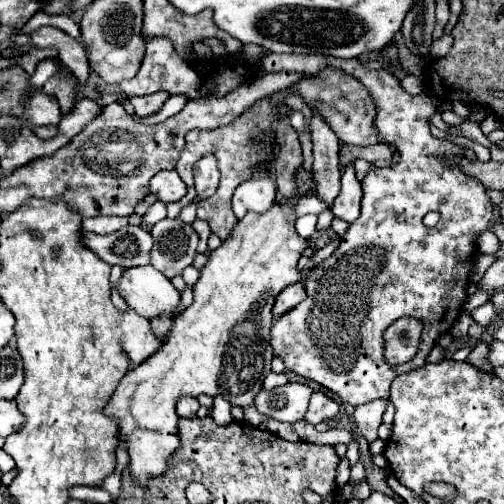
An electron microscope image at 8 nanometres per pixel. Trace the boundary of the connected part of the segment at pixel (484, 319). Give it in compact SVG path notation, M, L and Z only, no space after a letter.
M491 301L478 307L472 312L472 318L479 324L486 326L496 317L496 311Z

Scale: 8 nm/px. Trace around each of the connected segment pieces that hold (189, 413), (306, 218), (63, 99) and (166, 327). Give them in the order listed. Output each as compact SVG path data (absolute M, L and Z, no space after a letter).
M182 397L176 405L176 411L180 417L186 417L186 419L196 419L196 413L200 409L200 403L194 399L194 397Z
M304 215L296 219L295 229L304 237L310 239L316 231L316 215Z
M50 77L48 81L46 81L46 85L43 86L42 91L46 95L54 95L56 99L58 99L58 103L60 103L60 109L62 109L62 113L68 113L72 107L74 107L74 103L76 103L76 93L78 93L78 87L80 87L80 83L68 83L66 79L60 79L60 77Z
M164 315L164 317L152 319L150 323L152 323L152 331L154 331L154 335L156 335L160 341L164 341L166 335L168 335L168 331L170 331L170 327L172 327L172 319Z

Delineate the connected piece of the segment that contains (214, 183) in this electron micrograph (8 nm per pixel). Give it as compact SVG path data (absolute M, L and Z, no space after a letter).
M204 155L194 165L194 187L198 197L210 197L214 195L218 187L220 171L218 171L218 159L216 155Z

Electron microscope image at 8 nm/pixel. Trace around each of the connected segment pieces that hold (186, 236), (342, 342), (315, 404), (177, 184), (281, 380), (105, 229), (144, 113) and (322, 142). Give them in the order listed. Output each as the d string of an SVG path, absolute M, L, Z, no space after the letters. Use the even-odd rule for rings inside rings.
M162 219L150 233L154 237L150 263L168 279L182 273L182 269L192 263L198 245L198 235L192 225L178 219Z
M268 53L260 61L254 75L278 73L278 71L296 71L304 75L316 75L328 65L338 67L362 81L362 85L372 95L372 101L376 103L376 113L378 113L376 125L380 133L384 135L386 143L396 145L396 151L400 153L400 161L394 167L372 169L362 179L364 197L362 197L360 217L354 223L350 223L348 231L340 239L338 249L326 261L318 263L306 273L306 279L304 279L306 299L292 311L272 321L270 345L274 349L274 357L280 357L288 371L294 371L306 379L312 379L324 385L326 389L336 393L344 403L350 403L356 407L362 403L370 403L374 399L388 399L388 389L394 377L398 373L408 373L412 369L422 367L426 363L428 353L436 345L436 341L454 327L468 299L466 289L470 285L470 273L474 267L478 235L488 231L490 225L494 223L494 205L488 197L488 189L480 181L470 177L468 173L462 173L462 167L458 165L458 161L464 159L464 147L450 143L446 139L432 137L430 127L428 127L428 117L436 113L438 97L434 97L430 91L422 91L420 95L412 97L400 87L400 81L384 69L368 71L356 59L330 59L324 55ZM428 211L438 211L442 215L434 229L422 225L422 217ZM404 315L424 321L422 341L418 347L420 351L410 363L390 367L382 355L380 335L390 323L394 323L398 317L404 317Z
M316 391L316 393L310 397L310 407L308 407L304 419L306 419L308 423L316 425L316 423L334 419L334 417L338 415L338 411L340 411L340 405L338 405L336 401L332 401L332 399L326 397L324 393Z
M160 171L150 179L150 193L162 203L172 203L186 195L186 185L176 171Z
M268 373L266 375L266 379L264 379L264 385L262 385L262 389L276 389L276 387L280 387L280 385L284 385L288 379L286 379L286 375L284 373L280 373L280 375L276 375L276 373Z
M98 216L85 219L82 228L99 235L107 235L118 231L128 223L129 217Z
M156 91L156 93L152 93L152 95L132 97L130 103L134 105L134 113L136 113L138 117L148 117L148 115L158 113L168 97L170 97L168 91Z
M314 113L312 123L312 145L314 145L314 183L316 183L316 195L320 201L328 203L328 209L332 209L332 203L340 191L340 141L336 139L334 131L324 125L324 119Z

